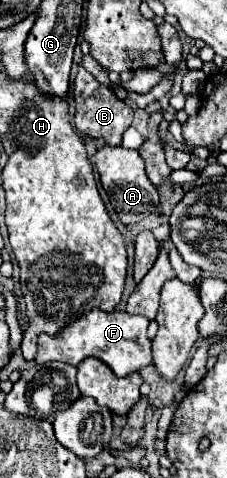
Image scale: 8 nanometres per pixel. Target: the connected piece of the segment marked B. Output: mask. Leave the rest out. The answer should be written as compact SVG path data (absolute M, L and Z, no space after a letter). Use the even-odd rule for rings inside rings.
M80 67L78 75L74 79L74 101L76 101L74 123L76 123L78 133L82 133L84 137L90 137L90 139L104 139L106 145L122 143L122 133L130 127L134 113L108 87L100 85L84 67Z

